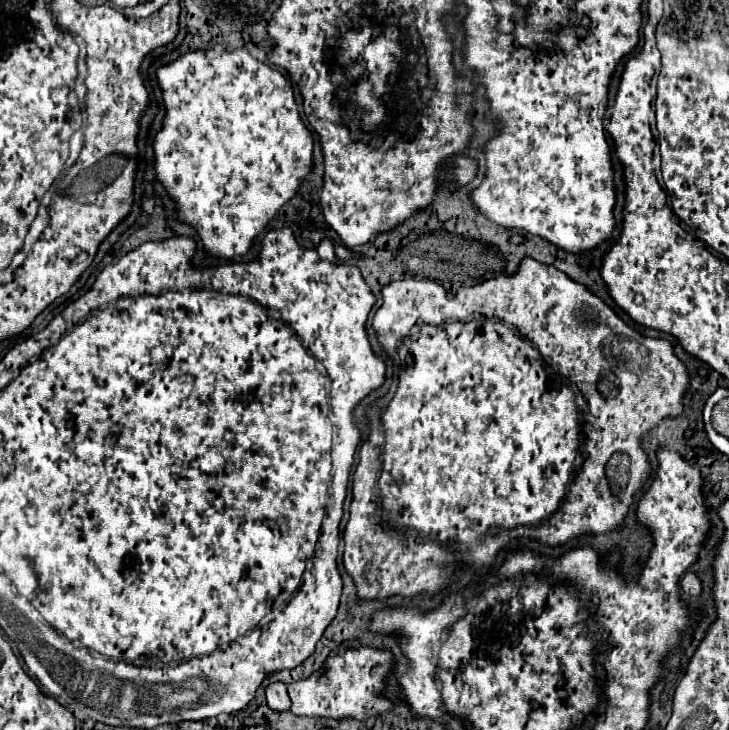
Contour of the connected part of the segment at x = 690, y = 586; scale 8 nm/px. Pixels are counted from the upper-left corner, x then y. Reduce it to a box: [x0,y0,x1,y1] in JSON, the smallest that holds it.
[681,573,703,597]

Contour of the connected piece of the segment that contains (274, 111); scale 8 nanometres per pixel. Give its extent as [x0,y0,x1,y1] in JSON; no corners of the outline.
[153,45,313,259]

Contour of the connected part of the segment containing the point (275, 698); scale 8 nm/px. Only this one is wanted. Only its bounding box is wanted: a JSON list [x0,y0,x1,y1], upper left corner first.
[265,683,289,711]

